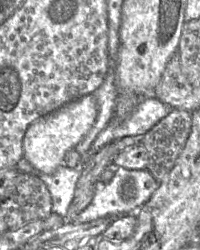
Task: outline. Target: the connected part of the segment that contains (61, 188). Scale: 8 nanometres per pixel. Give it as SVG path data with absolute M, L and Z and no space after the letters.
M23 157L17 164L17 170L19 173L35 175L45 183L52 198L52 212L60 215L66 221L81 170L69 168L62 164L54 173L45 174L35 169Z

